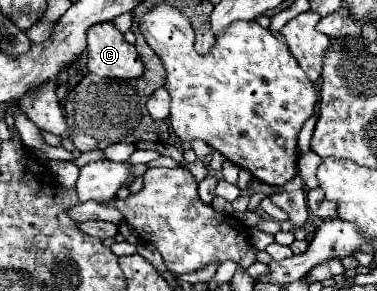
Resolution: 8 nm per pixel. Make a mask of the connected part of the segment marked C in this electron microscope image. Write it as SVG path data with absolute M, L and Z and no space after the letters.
M112 22L88 30L88 70L106 78L140 78L144 62Z

